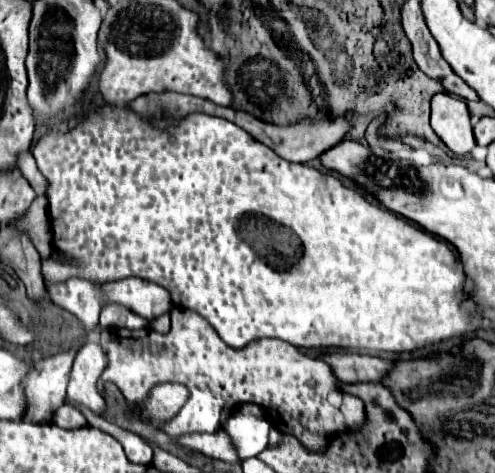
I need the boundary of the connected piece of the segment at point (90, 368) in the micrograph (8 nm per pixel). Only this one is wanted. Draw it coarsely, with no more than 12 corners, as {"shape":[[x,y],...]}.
{"shape":[[87,342],[70,370],[66,400],[104,416],[96,380],[106,356]]}

